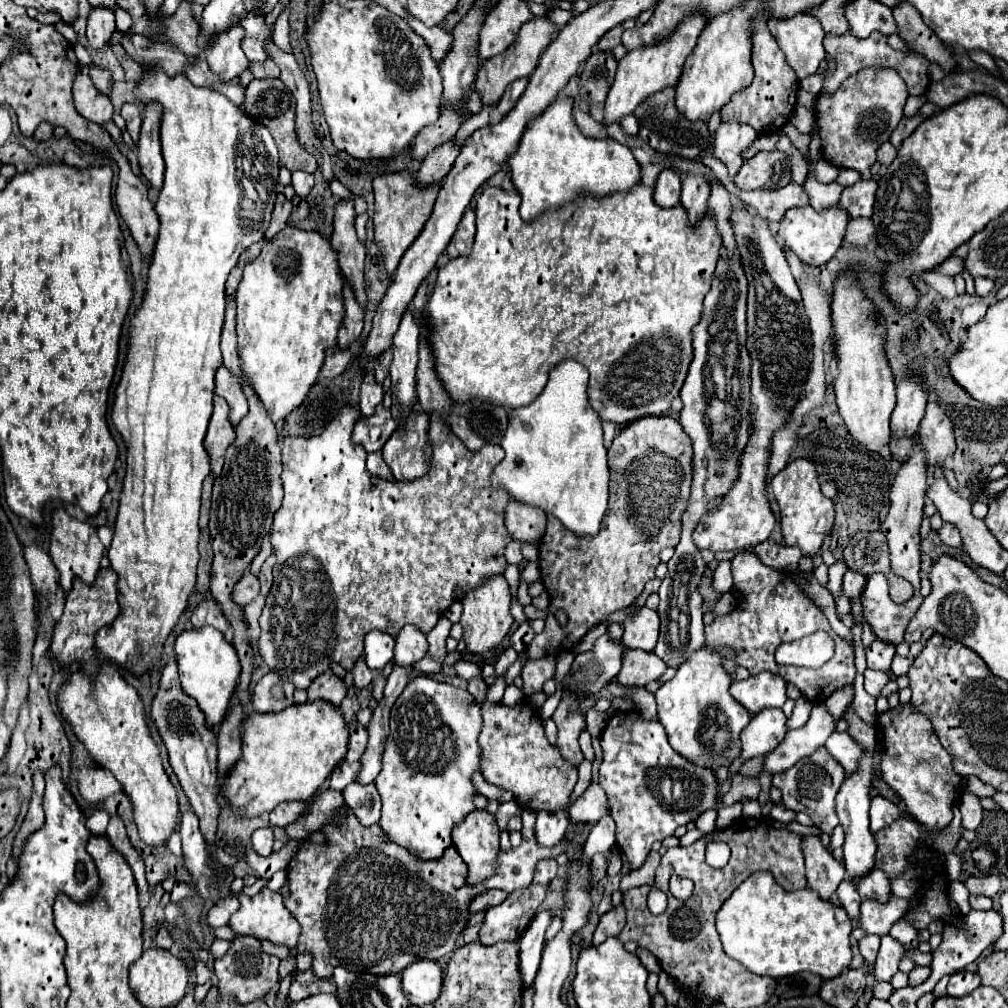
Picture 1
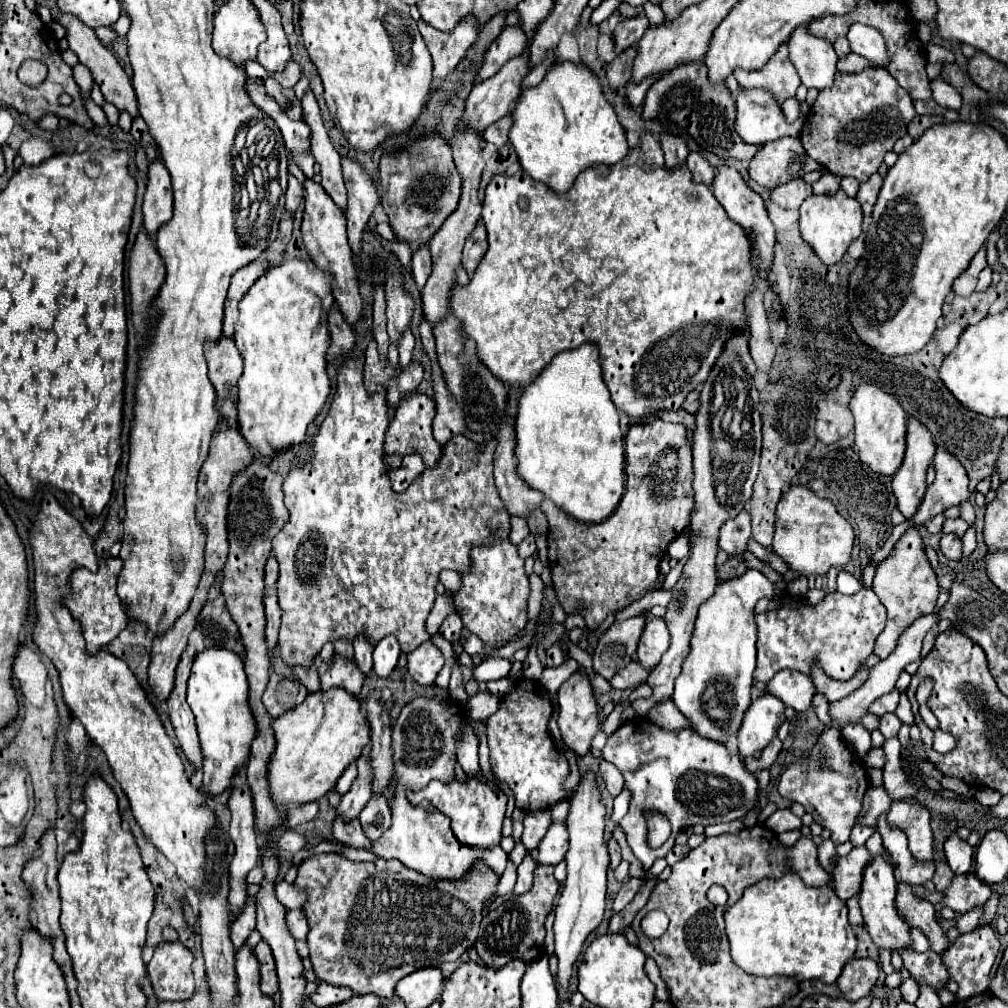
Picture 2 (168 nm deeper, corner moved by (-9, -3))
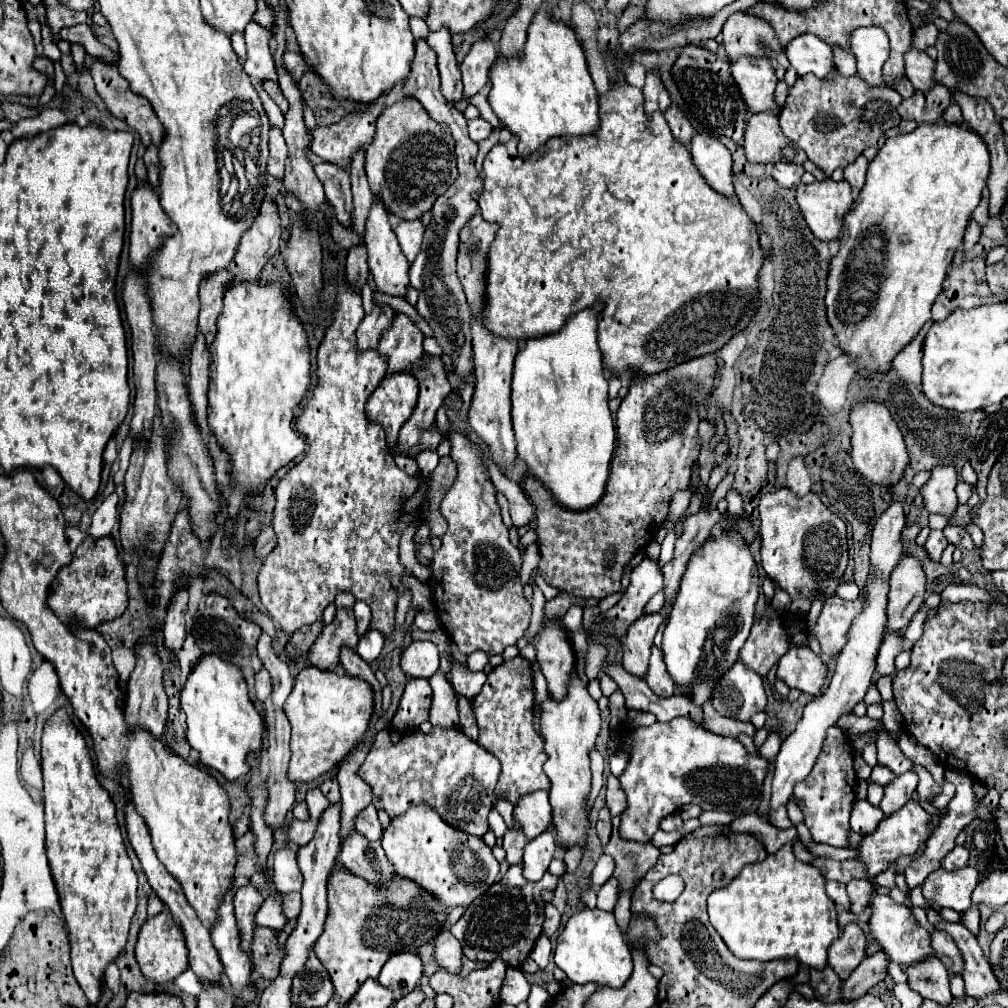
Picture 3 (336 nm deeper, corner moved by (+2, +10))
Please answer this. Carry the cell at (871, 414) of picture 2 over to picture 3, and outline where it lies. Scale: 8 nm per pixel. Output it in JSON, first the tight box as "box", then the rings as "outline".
{"box":[850,401,910,487],"outline":[[[866,401],[856,405],[850,411],[850,425],[852,425],[852,461],[856,471],[880,487],[892,487],[896,481],[904,477],[904,471],[910,463],[906,445],[898,425],[892,421],[888,409],[874,401]]]}

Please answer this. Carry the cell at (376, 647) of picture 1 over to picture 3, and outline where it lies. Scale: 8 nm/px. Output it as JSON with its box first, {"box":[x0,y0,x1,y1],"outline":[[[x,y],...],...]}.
{"box":[356,629,384,663],"outline":[[[368,629],[368,631],[360,637],[360,641],[358,641],[358,645],[356,645],[356,653],[358,653],[364,661],[370,663],[370,661],[374,661],[374,659],[380,655],[382,645],[384,645],[382,633],[376,631],[376,629]]]}

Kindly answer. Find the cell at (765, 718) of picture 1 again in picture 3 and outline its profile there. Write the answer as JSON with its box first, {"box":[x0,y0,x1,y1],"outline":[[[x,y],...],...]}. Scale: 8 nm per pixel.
{"box":[712,659,766,721],"outline":[[[740,659],[720,681],[716,683],[716,693],[712,695],[712,707],[718,715],[750,721],[754,713],[766,707],[766,693],[762,677],[752,673]]]}

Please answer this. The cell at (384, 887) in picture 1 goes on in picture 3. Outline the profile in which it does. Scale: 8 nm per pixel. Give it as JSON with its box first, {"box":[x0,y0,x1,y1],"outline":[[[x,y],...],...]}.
{"box":[314,867,446,1005],"outline":[[[336,867],[328,879],[328,921],[326,921],[326,929],[320,935],[320,939],[314,945],[314,953],[316,957],[322,961],[322,965],[326,967],[326,971],[330,973],[330,981],[334,985],[336,995],[340,997],[340,1005],[348,1005],[350,997],[356,993],[356,989],[370,977],[378,977],[382,965],[400,951],[416,951],[420,945],[430,943],[440,927],[446,921],[446,909],[434,899],[430,897],[424,889],[420,889],[418,885],[414,885],[414,881],[410,879],[402,879],[396,877],[396,881],[392,881],[388,887],[374,887],[368,881],[364,881],[362,877],[352,875],[348,869],[344,867]]]}

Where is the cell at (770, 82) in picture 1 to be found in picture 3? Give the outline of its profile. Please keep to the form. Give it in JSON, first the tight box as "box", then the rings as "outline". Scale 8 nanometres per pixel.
{"box":[722,13,780,59],"outline":[[[736,13],[732,15],[722,29],[724,37],[724,49],[730,59],[736,59],[740,55],[746,57],[766,57],[764,49],[758,45],[758,41],[766,41],[774,53],[780,53],[776,39],[772,35],[772,27],[756,17],[748,17],[748,13]]]}

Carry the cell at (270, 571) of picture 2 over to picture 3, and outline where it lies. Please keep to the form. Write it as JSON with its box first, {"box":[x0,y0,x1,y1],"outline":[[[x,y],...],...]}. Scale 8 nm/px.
{"box":[254,525,276,561],"outline":[[[268,525],[268,527],[264,527],[264,529],[260,531],[260,535],[258,535],[258,539],[256,539],[256,549],[254,549],[254,551],[256,551],[256,557],[264,561],[264,557],[266,557],[274,547],[276,547],[276,535],[274,535],[272,525]]]}

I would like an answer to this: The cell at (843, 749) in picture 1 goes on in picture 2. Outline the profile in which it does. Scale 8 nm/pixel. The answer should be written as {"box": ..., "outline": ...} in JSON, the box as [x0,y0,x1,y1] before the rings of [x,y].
{"box":[863,748,885,770],"outline":[[[871,748],[865,756],[863,756],[863,762],[869,770],[873,768],[883,768],[885,764],[885,754],[883,754],[883,748]]]}

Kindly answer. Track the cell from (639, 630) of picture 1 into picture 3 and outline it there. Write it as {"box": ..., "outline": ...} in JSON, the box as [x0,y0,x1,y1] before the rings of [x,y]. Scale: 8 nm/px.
{"box":[624,613,664,677],"outline":[[[660,613],[640,617],[624,637],[624,669],[636,677],[644,677],[648,671],[648,657],[652,651],[654,635],[664,617]]]}

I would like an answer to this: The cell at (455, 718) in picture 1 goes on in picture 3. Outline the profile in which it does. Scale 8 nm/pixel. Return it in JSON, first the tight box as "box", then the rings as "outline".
{"box":[382,805,498,911],"outline":[[[414,805],[404,815],[394,817],[384,831],[382,847],[400,877],[420,885],[448,911],[458,905],[468,907],[476,897],[486,893],[498,877],[498,863],[492,849],[486,847],[480,837],[446,825],[440,815],[426,805]]]}

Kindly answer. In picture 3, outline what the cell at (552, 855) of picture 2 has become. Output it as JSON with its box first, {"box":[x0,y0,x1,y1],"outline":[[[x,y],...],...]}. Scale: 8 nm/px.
{"box":[524,831,556,881],"outline":[[[552,831],[542,833],[540,837],[532,839],[524,847],[524,877],[528,881],[540,881],[540,877],[548,871],[550,861],[556,857],[556,837]]]}

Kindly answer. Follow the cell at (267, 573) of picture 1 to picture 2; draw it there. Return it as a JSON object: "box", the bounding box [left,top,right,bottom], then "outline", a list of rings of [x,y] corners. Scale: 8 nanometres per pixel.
{"box":[265,594,281,654],"outline":[[[275,594],[265,596],[265,616],[267,616],[267,642],[269,642],[269,652],[273,654],[277,646],[277,630],[279,630],[279,620],[281,620],[281,610]]]}

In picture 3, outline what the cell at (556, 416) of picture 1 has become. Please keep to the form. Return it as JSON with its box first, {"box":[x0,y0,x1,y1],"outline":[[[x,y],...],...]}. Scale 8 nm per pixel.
{"box":[512,301,616,511],"outline":[[[598,301],[574,317],[568,317],[568,325],[548,337],[532,337],[524,343],[514,359],[512,375],[512,425],[516,435],[518,457],[526,461],[530,473],[540,479],[568,509],[582,511],[592,507],[604,493],[610,459],[616,447],[614,419],[608,409],[608,379],[604,375],[602,353],[598,347],[598,313],[604,303]]]}

